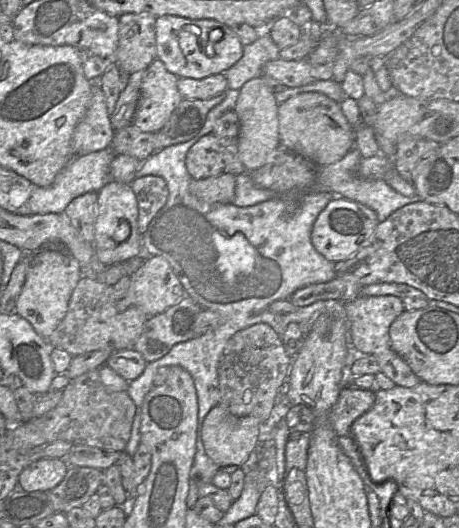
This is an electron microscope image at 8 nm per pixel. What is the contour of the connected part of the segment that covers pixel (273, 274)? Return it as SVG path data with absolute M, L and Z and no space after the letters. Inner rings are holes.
M258 30L260 36L253 43L245 45L243 56L224 74L227 79L225 99L213 107L201 130L189 141L167 146L155 151L141 162L136 177L155 175L162 177L168 186L166 204L149 223L142 235L141 255L160 255L172 267L180 280L185 294L195 300L202 308L219 315L219 325L207 330L201 336L174 345L162 358L147 363L144 372L129 382L128 394L136 406L130 438L125 451L133 457L140 444L141 407L146 394L154 387L153 378L162 366L180 366L193 378L198 401L198 423L196 454L189 473L189 492L186 499L192 508L199 499L198 488L212 483L220 467L206 454L201 431L207 413L221 401L218 364L229 339L238 331L257 323L269 324L282 339L289 323L300 323L309 319L313 313L331 314L347 319L345 302L338 300L319 300L310 305L299 307L295 312L276 314L269 306L277 300L290 300L298 289L310 284L324 283L335 277L335 263L327 260L313 246L311 231L313 224L335 197L330 192L308 192L302 196L294 212L288 212L286 203L273 198L248 207L229 204L208 204L189 191L193 179L186 167L188 150L203 136L212 133L217 120L227 111L234 110L239 89L248 80L263 76L264 65L279 56L280 49L273 42L267 30Z

